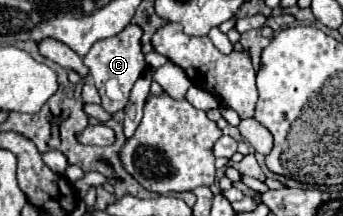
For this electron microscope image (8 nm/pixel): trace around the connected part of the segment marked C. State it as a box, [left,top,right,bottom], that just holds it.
[84,24,146,114]

